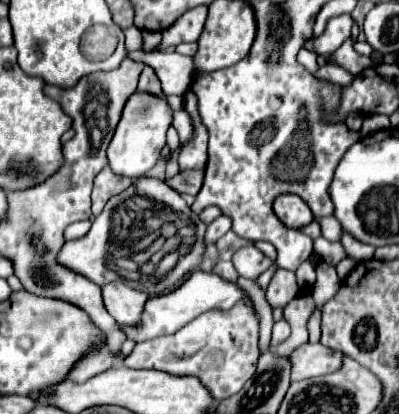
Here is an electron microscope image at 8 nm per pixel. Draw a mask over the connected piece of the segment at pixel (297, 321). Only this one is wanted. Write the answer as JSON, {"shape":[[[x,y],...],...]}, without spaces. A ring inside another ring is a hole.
{"shape":[[[311,290],[303,292],[299,298],[293,298],[287,306],[285,306],[285,318],[287,322],[291,324],[291,336],[277,344],[277,346],[271,346],[271,352],[275,356],[289,356],[291,350],[295,350],[295,346],[307,342],[307,320],[309,316],[313,314],[315,310],[315,302],[311,298]]]}

